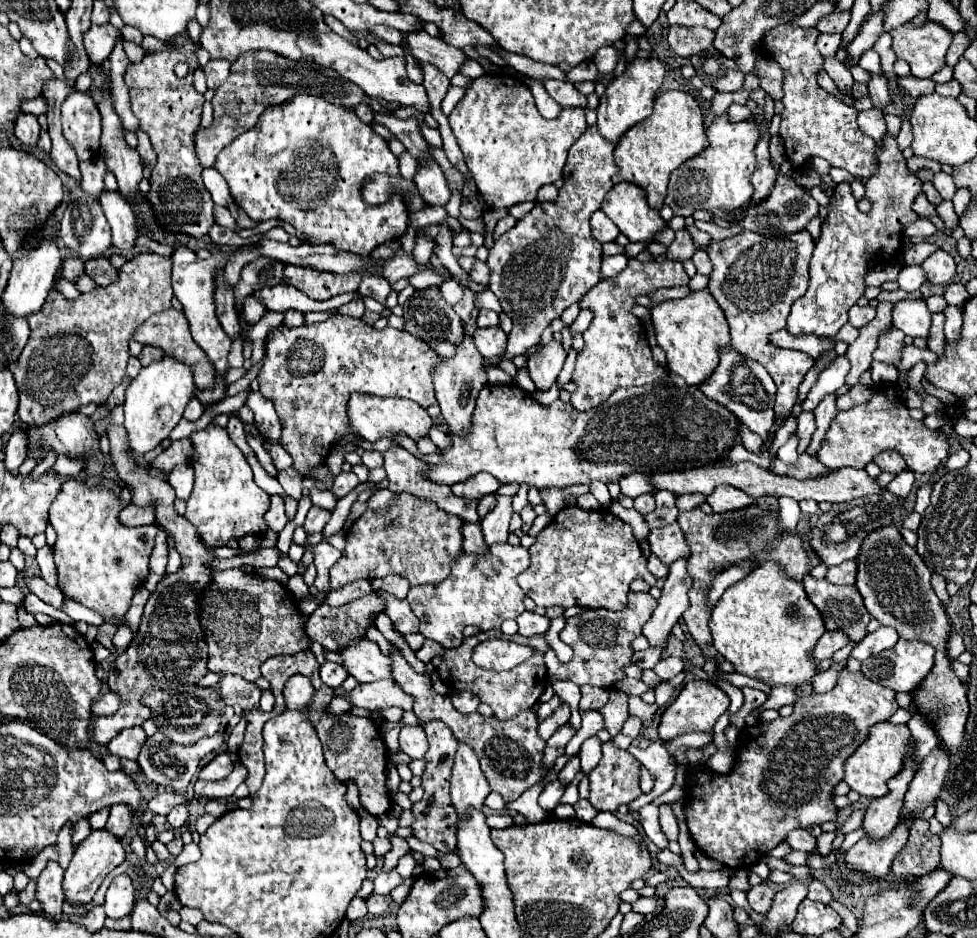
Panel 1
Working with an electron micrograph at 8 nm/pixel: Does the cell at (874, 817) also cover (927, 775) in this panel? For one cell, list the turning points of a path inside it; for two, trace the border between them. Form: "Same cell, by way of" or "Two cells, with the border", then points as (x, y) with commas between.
Two cells, with the border (899, 822), (899, 817), (904, 803), (904, 796), (906, 795), (907, 789), (910, 787), (910, 782), (914, 779), (916, 770)

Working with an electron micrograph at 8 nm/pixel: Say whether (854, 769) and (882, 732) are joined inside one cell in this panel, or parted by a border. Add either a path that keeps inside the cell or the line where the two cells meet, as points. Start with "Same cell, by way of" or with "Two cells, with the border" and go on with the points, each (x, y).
Same cell, by way of (874, 747)

